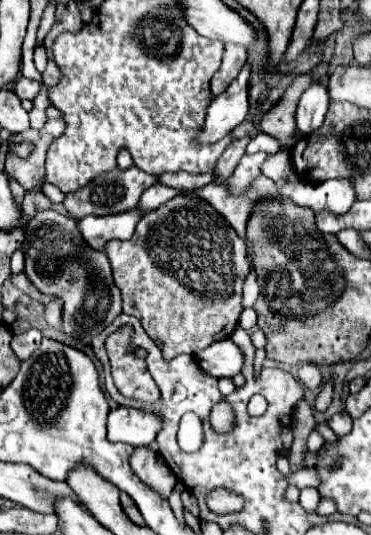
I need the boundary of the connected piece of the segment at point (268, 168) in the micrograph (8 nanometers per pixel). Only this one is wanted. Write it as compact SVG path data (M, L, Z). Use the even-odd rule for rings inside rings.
M282 150L278 154L272 154L264 160L264 164L260 166L260 172L274 180L274 182L280 182L280 180L286 180L292 172L294 172L294 166L292 166L292 160L290 160L290 152Z

